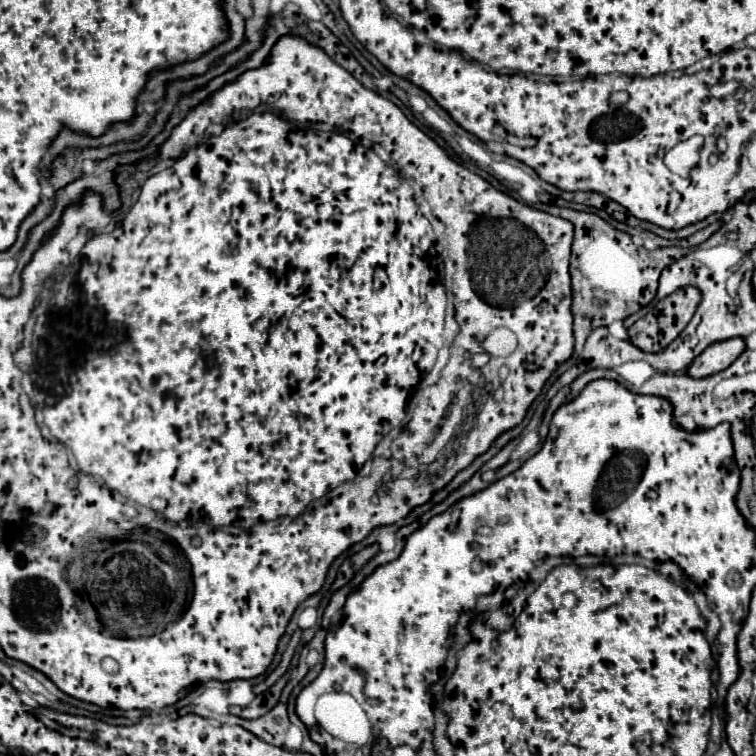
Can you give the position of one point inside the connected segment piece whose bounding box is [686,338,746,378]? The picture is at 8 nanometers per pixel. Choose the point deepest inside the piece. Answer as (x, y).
(719, 356)

